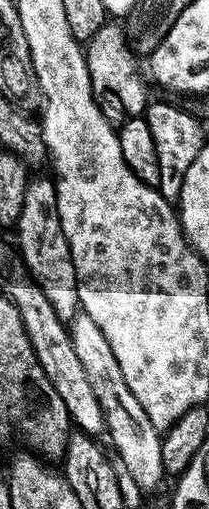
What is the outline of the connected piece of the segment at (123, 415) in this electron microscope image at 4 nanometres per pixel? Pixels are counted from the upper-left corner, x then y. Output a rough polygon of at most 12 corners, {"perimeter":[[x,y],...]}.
{"perimeter":[[80,310],[68,329],[138,489],[166,476],[160,431],[132,395],[96,322]]}

